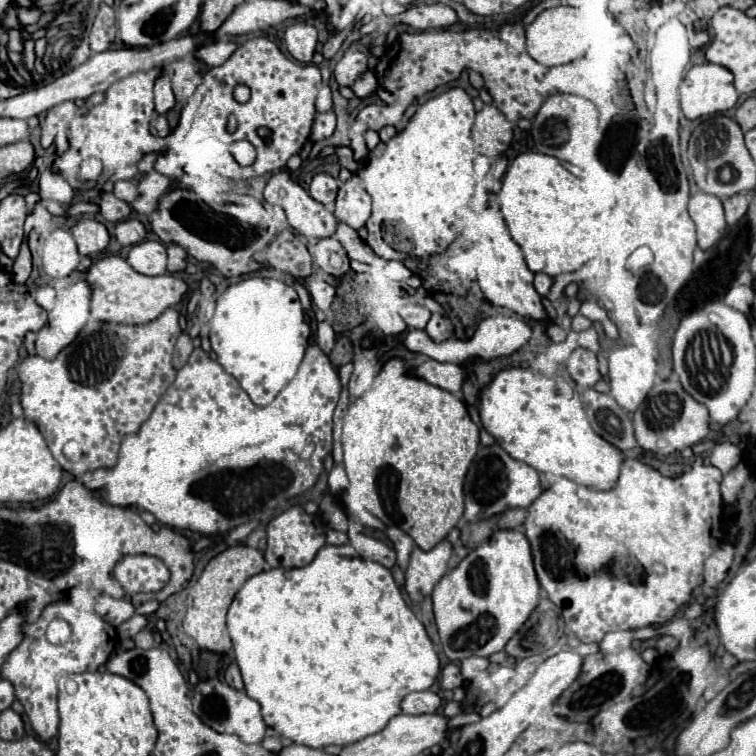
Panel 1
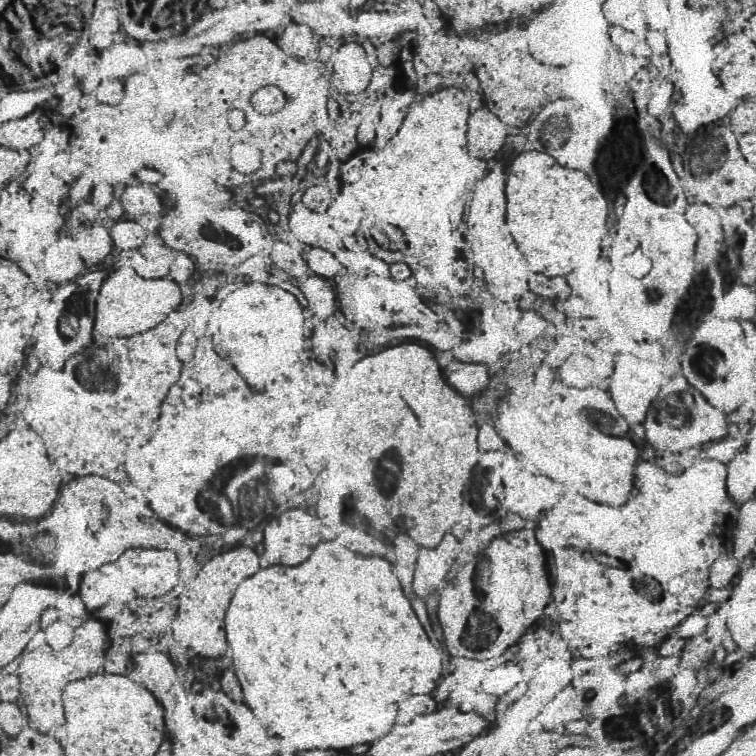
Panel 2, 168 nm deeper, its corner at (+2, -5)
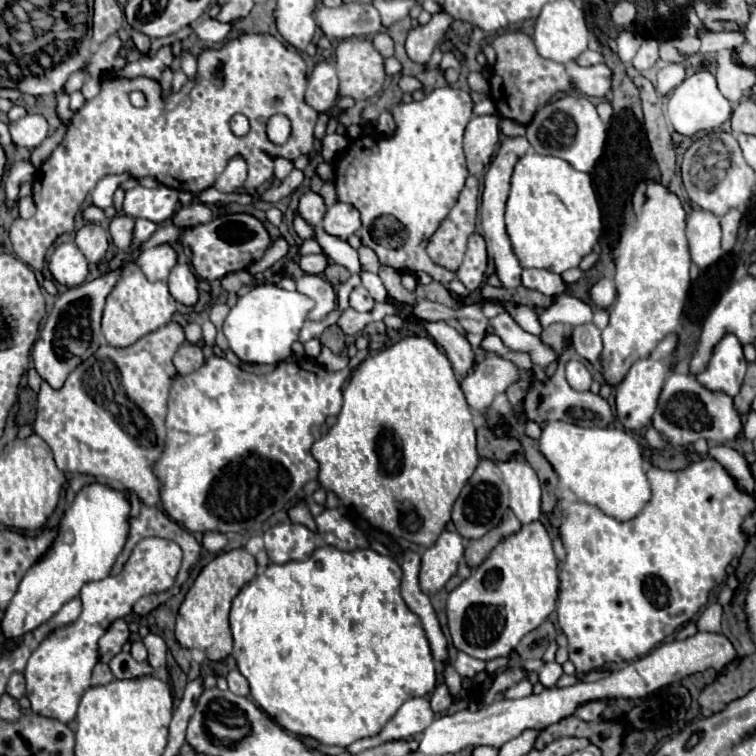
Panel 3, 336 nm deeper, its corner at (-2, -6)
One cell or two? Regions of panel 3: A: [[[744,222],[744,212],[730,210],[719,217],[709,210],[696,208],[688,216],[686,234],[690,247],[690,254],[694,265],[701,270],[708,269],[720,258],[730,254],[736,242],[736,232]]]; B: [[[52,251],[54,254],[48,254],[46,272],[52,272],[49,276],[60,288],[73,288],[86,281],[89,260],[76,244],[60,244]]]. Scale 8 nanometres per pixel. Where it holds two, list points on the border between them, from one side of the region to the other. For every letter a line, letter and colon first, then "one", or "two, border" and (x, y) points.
A: two, border (720, 217), (720, 245), (726, 254)
B: one

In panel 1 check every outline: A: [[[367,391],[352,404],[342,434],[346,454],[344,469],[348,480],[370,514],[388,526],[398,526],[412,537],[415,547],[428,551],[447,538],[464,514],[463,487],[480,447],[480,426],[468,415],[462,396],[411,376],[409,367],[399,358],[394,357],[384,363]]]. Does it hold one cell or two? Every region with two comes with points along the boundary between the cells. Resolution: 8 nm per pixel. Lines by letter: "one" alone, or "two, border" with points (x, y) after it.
A: one

